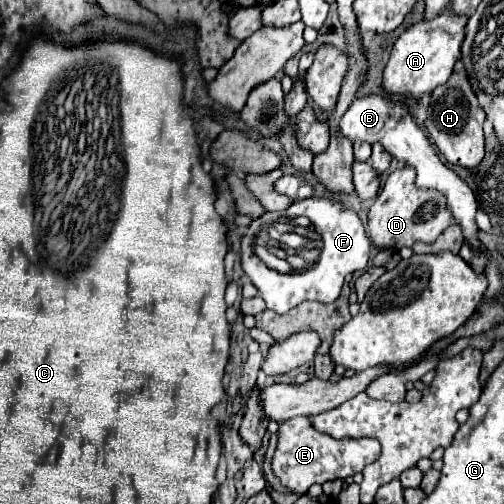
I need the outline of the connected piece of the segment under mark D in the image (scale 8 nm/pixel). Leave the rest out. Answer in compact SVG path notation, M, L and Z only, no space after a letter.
M412 166L394 170L376 196L368 214L368 234L378 248L398 250L414 242L434 242L450 226L452 214L446 208L446 196L438 190L418 190L414 178Z

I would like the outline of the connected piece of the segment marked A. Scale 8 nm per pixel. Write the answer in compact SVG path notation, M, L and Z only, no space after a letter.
M448 6L432 20L422 18L404 30L396 40L390 52L390 60L384 68L384 90L388 94L410 94L420 98L422 94L432 92L436 86L442 86L450 78L454 62L460 58L460 44L466 34L466 22L468 16L458 16Z

